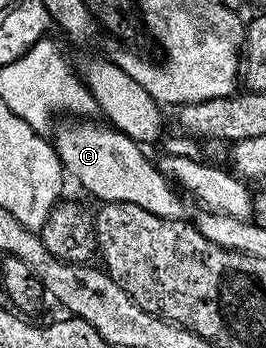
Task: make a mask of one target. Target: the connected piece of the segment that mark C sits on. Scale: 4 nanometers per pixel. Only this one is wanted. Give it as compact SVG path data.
M86 120L80 122L84 124L70 126L58 133L56 140L53 139L53 148L65 173L101 203L130 202L167 220L183 219L185 214L181 198L173 192L173 185L159 167L148 160L145 149L116 129L92 122Z

